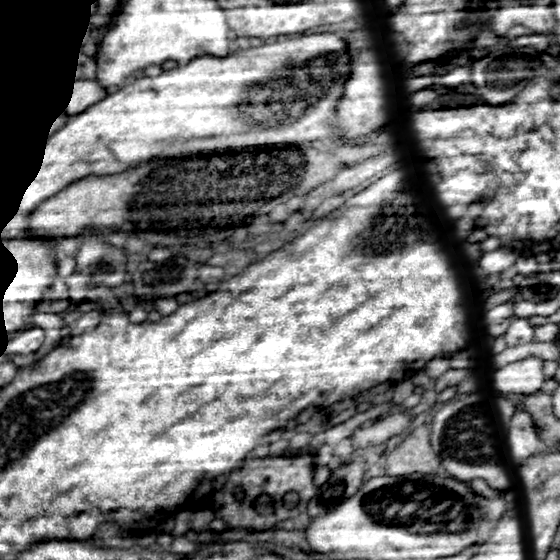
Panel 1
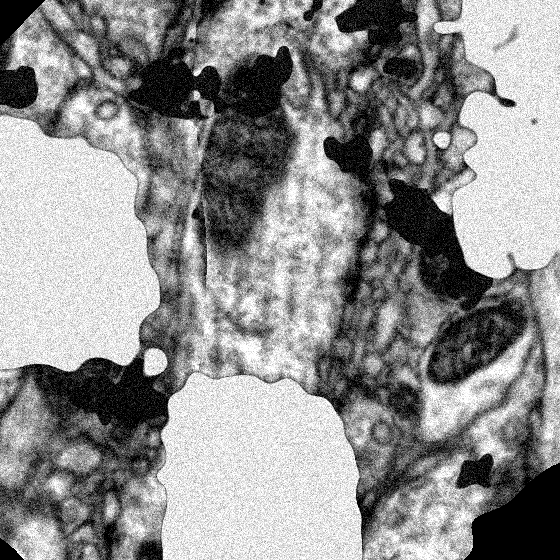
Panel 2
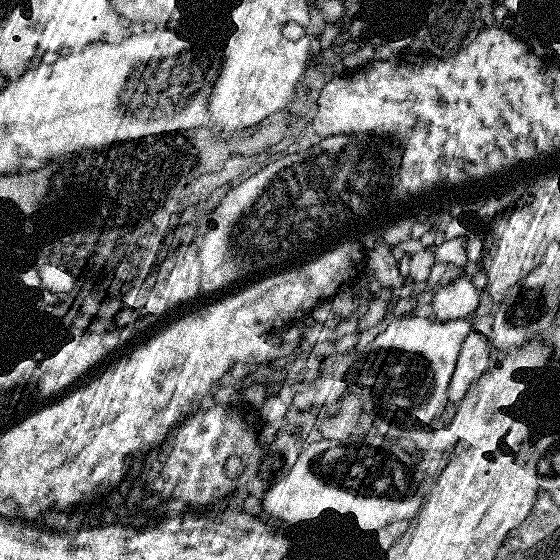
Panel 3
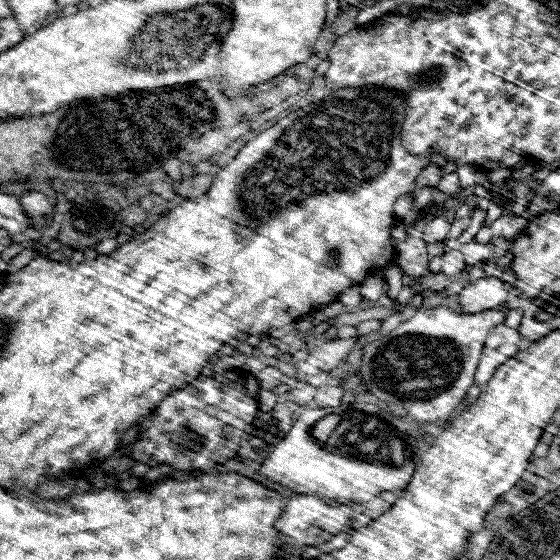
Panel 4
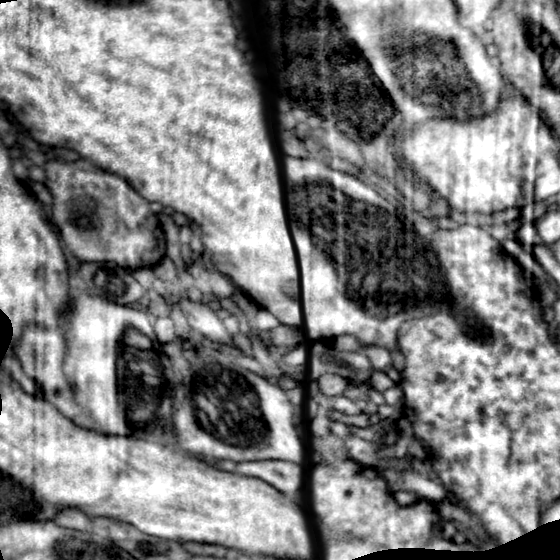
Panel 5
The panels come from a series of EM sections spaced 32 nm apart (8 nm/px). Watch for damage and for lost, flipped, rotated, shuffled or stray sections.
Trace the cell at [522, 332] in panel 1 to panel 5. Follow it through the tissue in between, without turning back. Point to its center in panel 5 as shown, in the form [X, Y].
[319, 426]

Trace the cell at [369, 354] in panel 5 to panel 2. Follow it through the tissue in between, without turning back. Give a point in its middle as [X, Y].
[337, 100]

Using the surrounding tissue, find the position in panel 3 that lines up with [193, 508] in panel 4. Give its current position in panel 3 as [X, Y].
[203, 546]

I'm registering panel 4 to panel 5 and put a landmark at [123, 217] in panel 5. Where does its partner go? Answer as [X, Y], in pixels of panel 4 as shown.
[206, 404]

